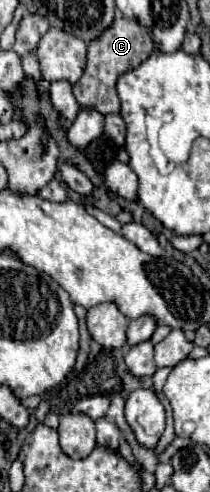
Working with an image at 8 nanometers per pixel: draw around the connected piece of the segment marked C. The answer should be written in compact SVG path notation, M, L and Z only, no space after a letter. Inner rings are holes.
M115 18L115 22L97 38L89 44L87 48L87 68L83 76L79 78L77 84L73 84L73 94L81 106L93 106L93 110L101 114L111 114L119 112L121 102L115 90L117 78L133 68L137 68L145 58L149 58L153 48L151 32L145 30L143 26L135 24L133 20L127 18Z

